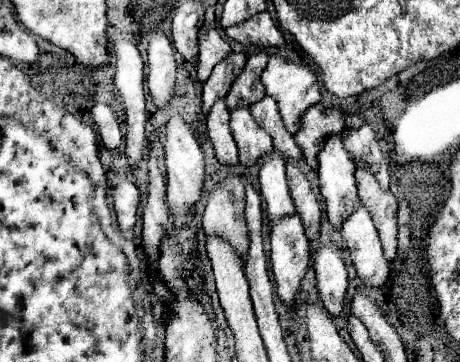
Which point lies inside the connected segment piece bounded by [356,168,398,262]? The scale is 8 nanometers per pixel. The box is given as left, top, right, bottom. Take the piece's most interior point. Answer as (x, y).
(382, 207)

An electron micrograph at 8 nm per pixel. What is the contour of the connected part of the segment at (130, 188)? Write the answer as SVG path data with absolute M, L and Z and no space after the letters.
M122 182L114 188L112 194L116 216L118 216L118 226L120 230L132 230L136 222L136 210L140 204L140 190L132 182Z

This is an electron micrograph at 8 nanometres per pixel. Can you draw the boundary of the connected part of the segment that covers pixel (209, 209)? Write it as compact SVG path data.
M240 178L220 180L218 188L210 192L202 226L206 236L228 240L244 264L244 252L248 252L248 228L244 228L244 184Z

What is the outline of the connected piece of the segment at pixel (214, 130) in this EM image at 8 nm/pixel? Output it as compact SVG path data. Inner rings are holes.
M216 100L208 116L208 134L210 134L218 162L232 166L232 164L238 164L238 148L232 138L228 120L230 120L230 112L226 108L226 102Z

